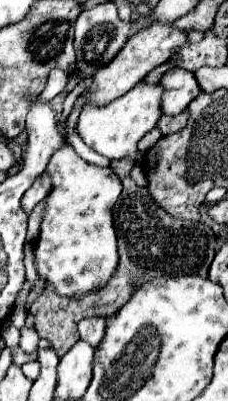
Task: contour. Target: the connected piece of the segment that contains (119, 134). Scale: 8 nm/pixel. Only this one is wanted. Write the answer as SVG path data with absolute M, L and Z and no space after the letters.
M140 82L136 84L130 92L126 92L124 96L112 100L108 106L94 106L94 104L84 104L76 130L80 134L80 138L92 147L98 154L114 160L114 158L136 158L136 144L138 140L156 128L160 116L162 116L162 94L164 88L160 84L148 84L148 82Z

